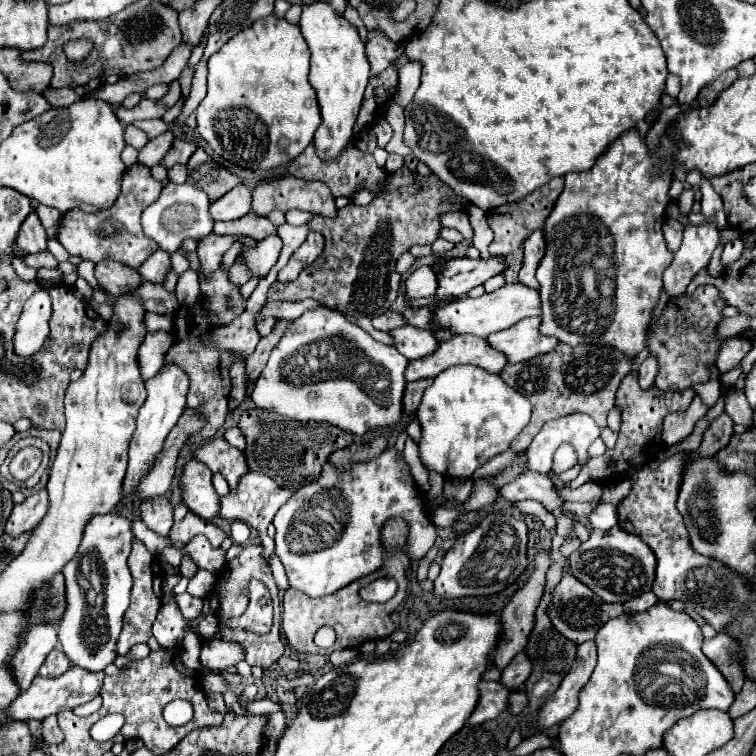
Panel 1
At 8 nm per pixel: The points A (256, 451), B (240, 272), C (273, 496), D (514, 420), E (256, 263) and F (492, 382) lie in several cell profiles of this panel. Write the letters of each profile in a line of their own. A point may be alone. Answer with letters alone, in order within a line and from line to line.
A
B
C
D F
E

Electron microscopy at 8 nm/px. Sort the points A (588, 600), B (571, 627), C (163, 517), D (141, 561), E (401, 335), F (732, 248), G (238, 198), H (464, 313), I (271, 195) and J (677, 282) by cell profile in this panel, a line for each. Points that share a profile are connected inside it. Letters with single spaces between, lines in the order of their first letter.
A B
C
D
E
F
G
H
I
J

